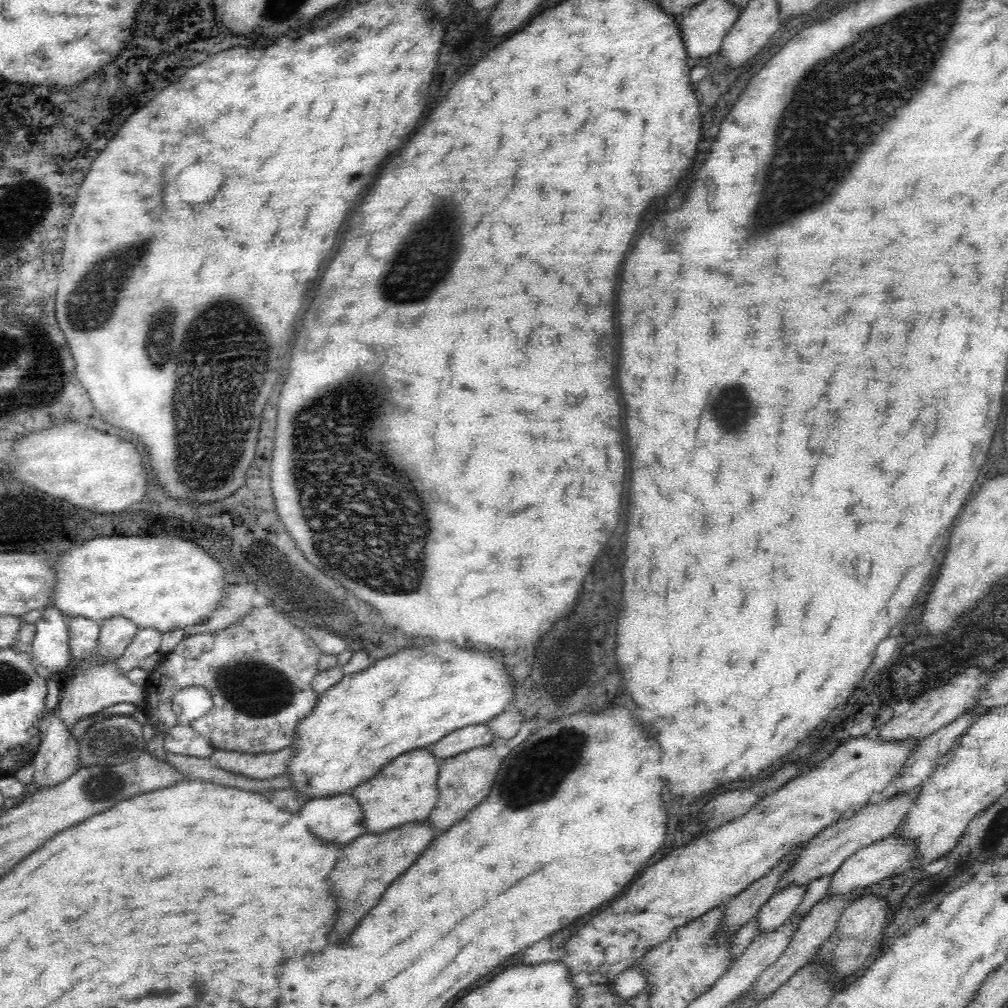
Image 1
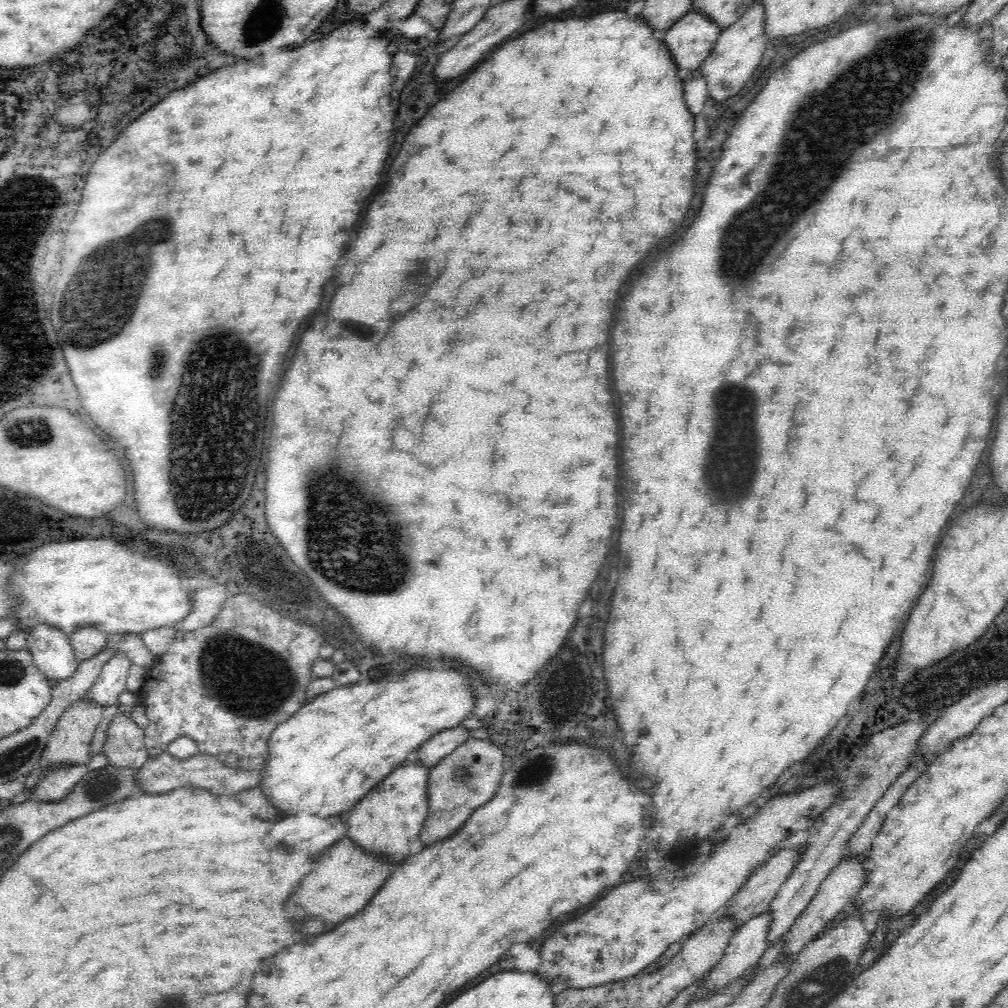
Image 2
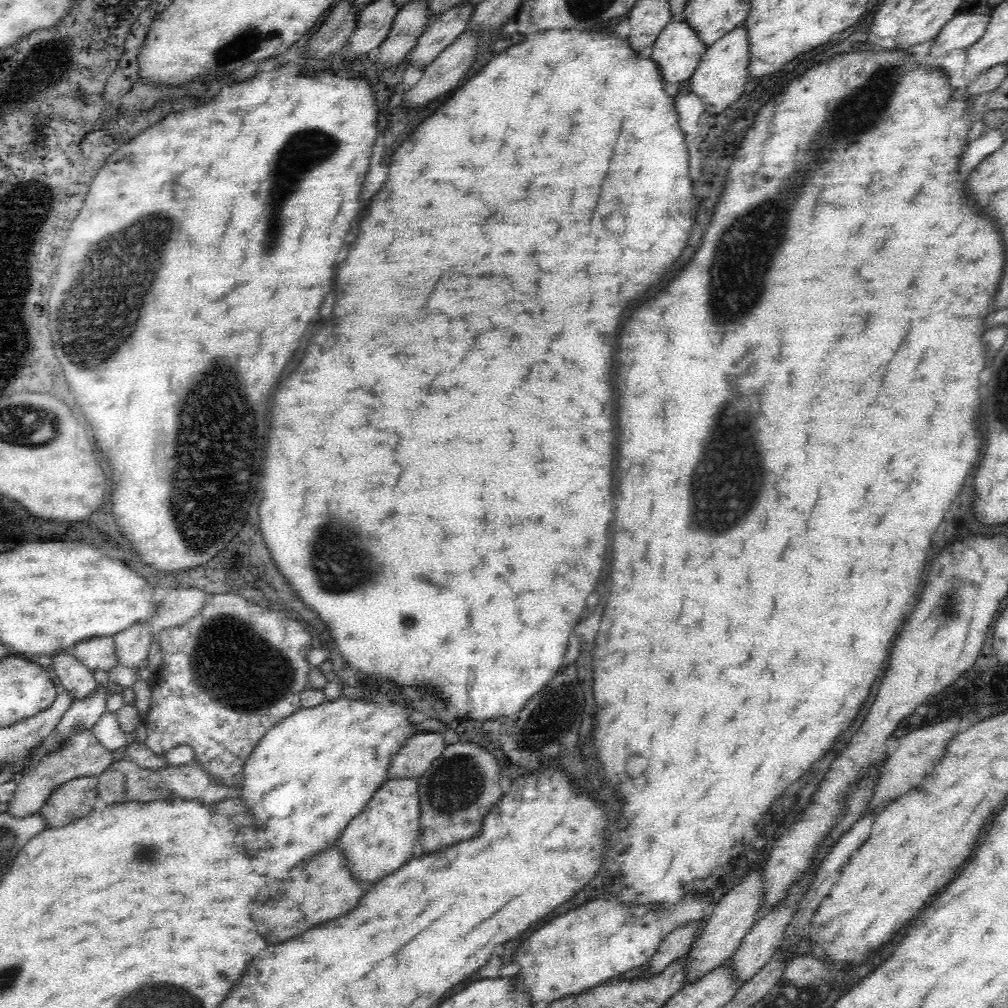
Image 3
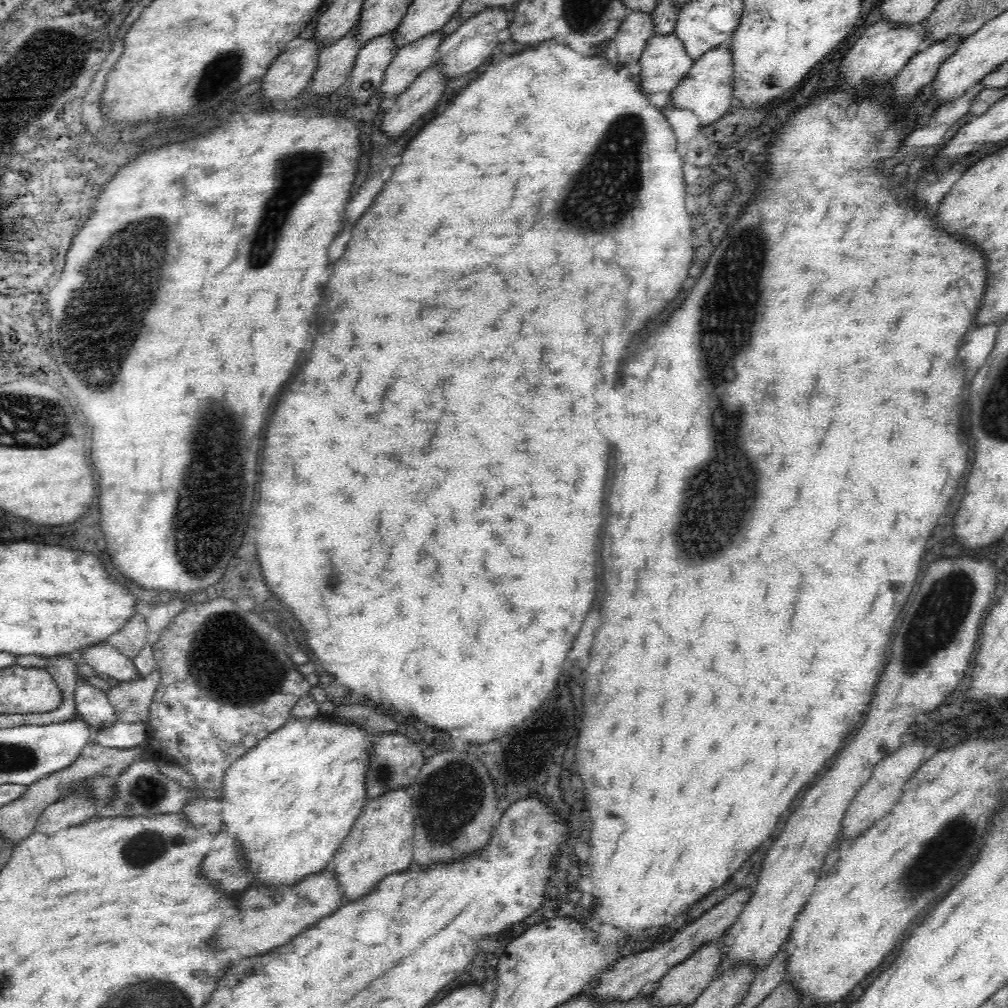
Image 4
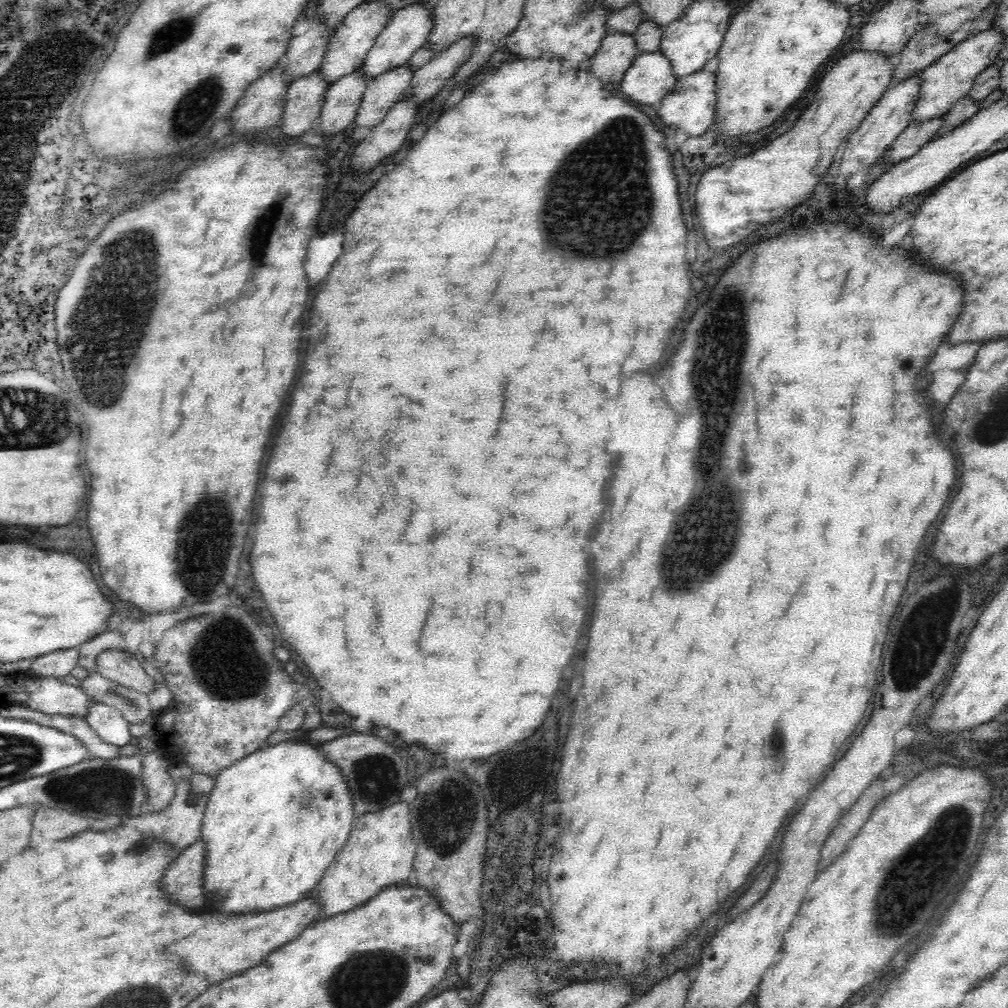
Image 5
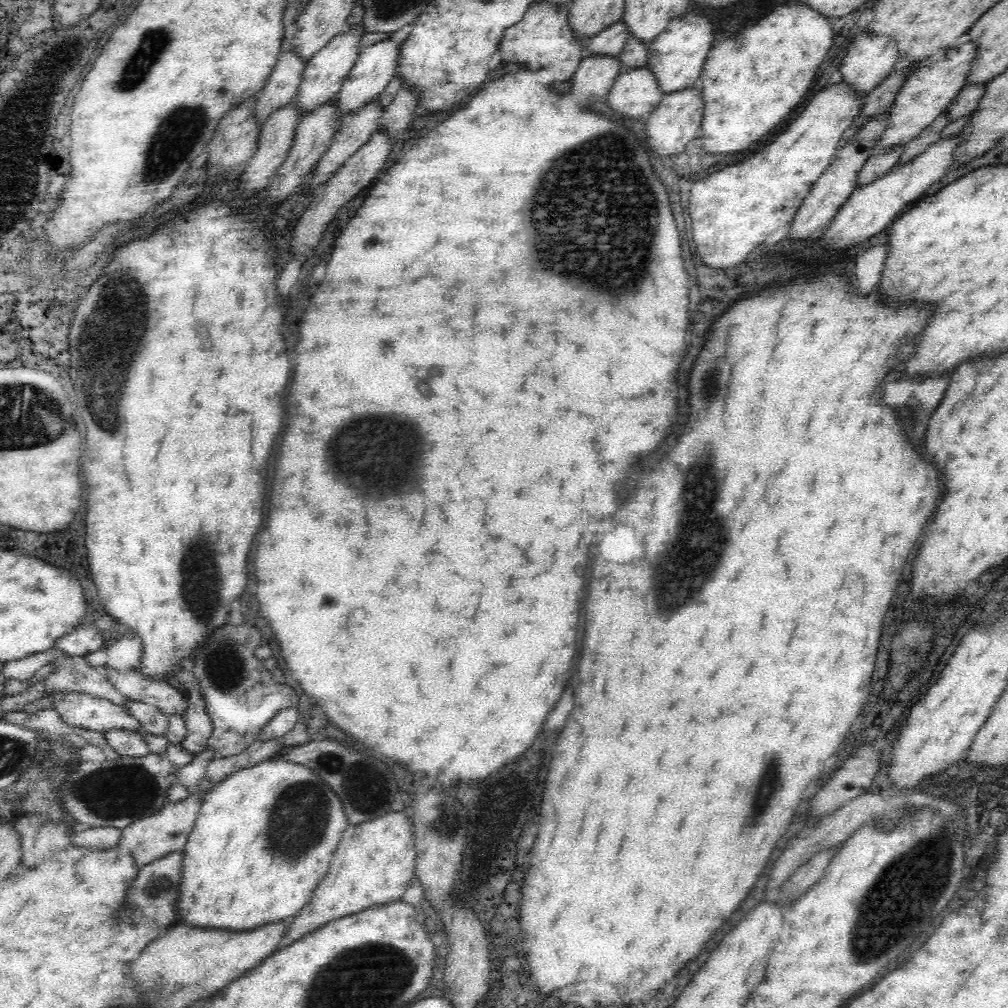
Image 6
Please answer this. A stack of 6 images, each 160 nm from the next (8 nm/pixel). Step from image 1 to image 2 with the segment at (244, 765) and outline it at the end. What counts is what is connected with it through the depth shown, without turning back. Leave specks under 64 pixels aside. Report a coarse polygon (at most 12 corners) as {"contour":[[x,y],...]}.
{"contour":[[167,750],[139,768],[141,793],[182,786],[239,795],[261,784],[257,769],[232,769],[211,754]]}

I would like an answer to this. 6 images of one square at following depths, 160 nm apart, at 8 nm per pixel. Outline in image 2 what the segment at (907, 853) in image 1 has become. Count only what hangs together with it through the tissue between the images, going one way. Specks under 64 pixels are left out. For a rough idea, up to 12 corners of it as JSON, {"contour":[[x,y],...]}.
{"contour":[[868,850],[845,856],[792,923],[781,956],[799,953],[865,885]]}

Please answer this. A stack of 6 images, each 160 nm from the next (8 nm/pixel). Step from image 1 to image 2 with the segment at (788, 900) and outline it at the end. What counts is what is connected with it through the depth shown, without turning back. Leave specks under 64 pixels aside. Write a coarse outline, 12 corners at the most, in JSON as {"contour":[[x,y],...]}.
{"contour":[[766,910],[736,930],[692,1001],[724,989],[769,946]]}

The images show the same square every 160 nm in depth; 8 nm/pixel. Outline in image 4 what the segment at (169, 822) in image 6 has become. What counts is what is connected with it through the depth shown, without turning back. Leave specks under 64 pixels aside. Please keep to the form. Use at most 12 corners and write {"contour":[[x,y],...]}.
{"contour":[[200,796],[182,811],[212,834],[224,828],[218,798]]}

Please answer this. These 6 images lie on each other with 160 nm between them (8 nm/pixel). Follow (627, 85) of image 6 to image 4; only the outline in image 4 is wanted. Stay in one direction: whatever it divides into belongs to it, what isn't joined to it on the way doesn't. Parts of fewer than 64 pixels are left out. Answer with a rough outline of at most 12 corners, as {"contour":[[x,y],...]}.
{"contour":[[673,32],[641,54],[645,94],[672,92],[694,65]]}

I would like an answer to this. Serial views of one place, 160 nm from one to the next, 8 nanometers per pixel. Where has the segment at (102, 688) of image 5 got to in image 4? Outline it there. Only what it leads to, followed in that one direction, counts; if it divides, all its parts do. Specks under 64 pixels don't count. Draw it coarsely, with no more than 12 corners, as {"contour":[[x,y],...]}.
{"contour":[[157,665],[141,681],[121,682],[107,693],[115,718],[149,718],[160,684]]}

